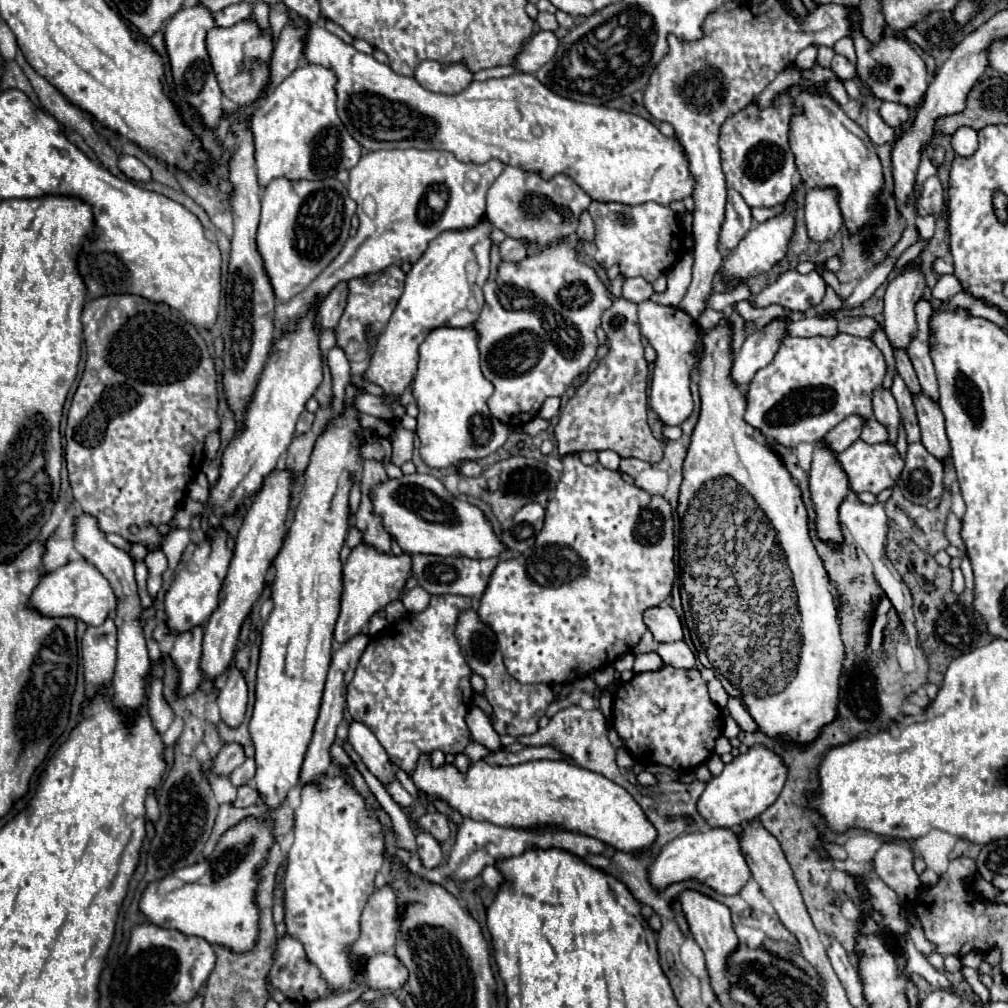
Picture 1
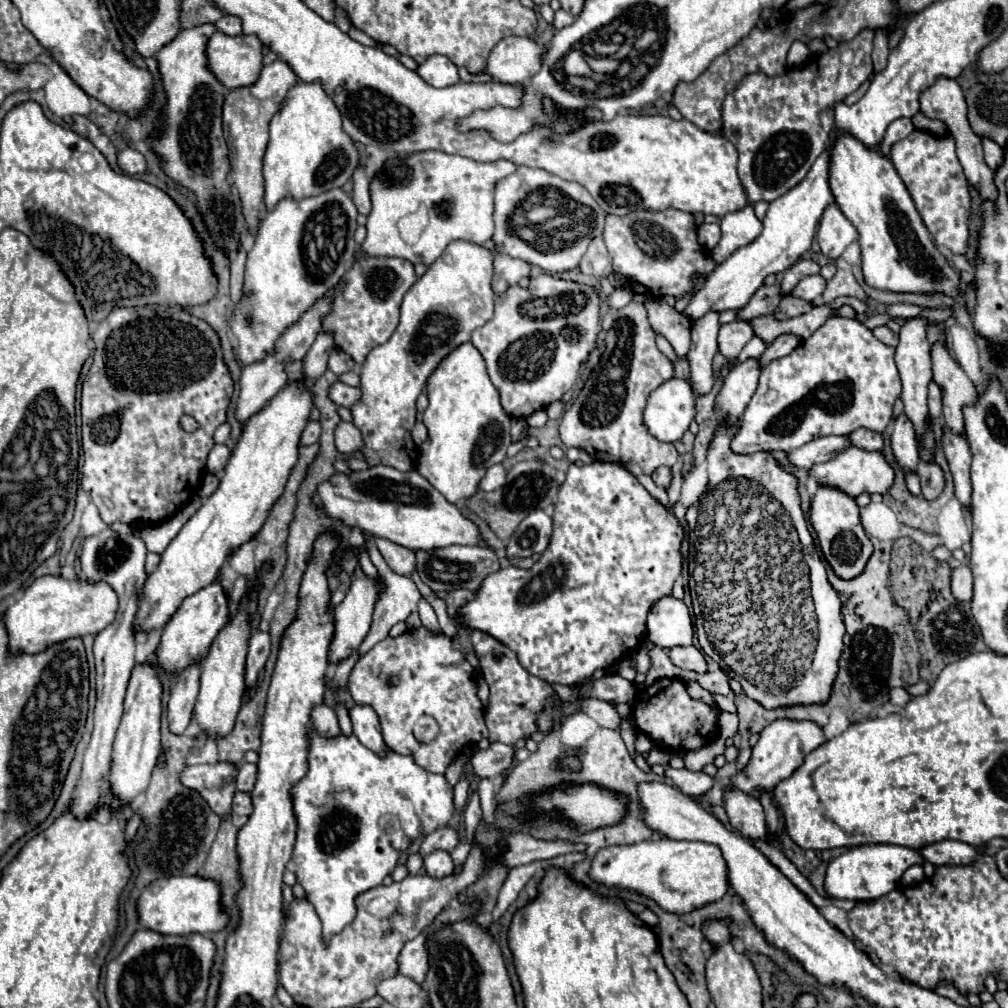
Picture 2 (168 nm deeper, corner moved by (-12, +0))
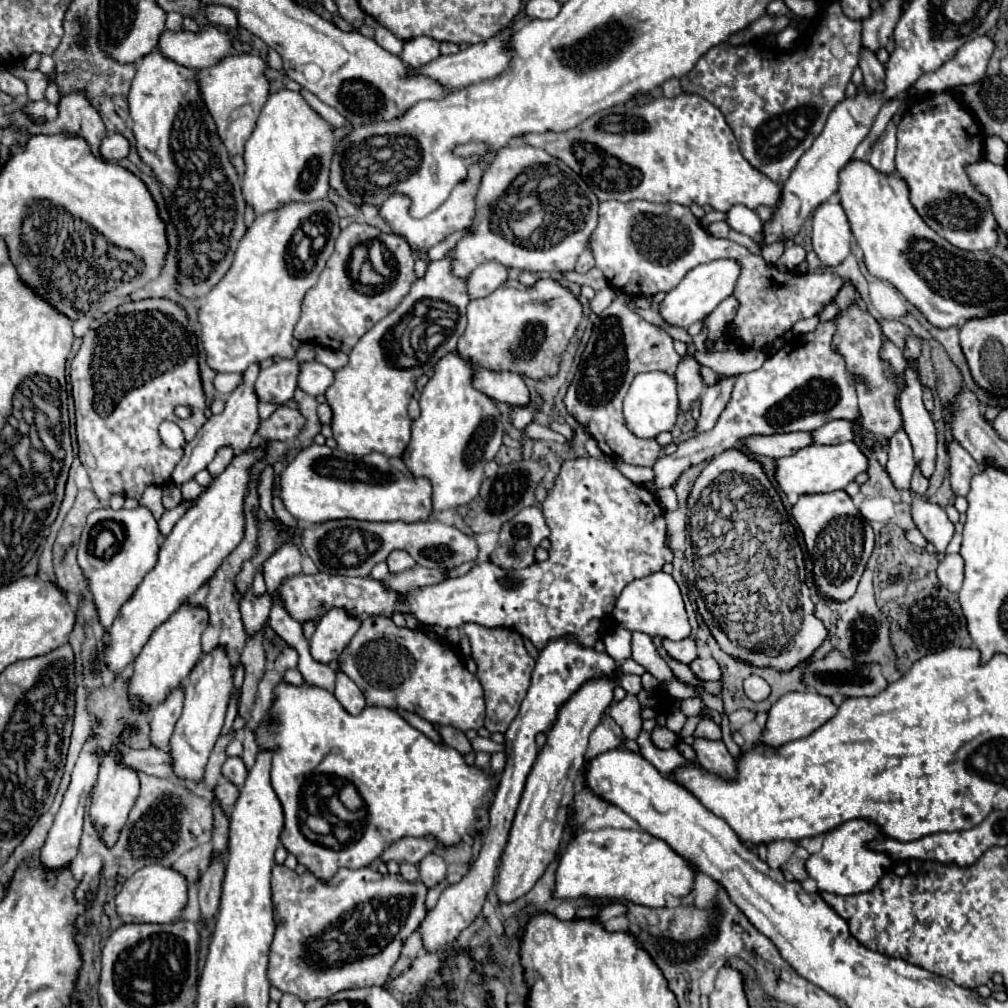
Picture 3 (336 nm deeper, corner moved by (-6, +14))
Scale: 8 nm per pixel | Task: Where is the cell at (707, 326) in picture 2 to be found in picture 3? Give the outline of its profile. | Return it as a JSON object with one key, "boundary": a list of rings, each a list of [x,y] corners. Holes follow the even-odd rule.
{"boundary":[[[690,344],[688,348],[688,356],[682,358],[674,378],[678,384],[678,402],[680,402],[680,412],[688,412],[692,408],[692,404],[700,398],[700,394],[704,392],[704,382],[700,376],[700,364],[694,360],[694,352],[696,348]]]}

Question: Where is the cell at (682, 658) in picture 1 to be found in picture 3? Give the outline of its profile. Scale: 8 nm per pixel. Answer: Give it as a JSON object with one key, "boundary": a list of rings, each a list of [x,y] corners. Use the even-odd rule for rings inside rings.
{"boundary":[[[686,638],[686,640],[680,640],[680,642],[674,642],[674,640],[664,640],[664,650],[678,662],[682,664],[690,664],[696,656],[698,656],[698,650],[696,650],[696,642],[692,638]]]}

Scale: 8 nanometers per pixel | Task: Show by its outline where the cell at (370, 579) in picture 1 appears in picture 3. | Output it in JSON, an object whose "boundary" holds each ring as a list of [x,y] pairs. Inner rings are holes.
{"boundary":[[[338,608],[328,610],[320,618],[316,632],[310,638],[312,658],[322,664],[336,660],[342,654],[342,650],[350,644],[352,636],[358,632],[358,628],[360,628],[358,618],[350,618],[350,614],[346,614],[344,610],[338,610]]]}

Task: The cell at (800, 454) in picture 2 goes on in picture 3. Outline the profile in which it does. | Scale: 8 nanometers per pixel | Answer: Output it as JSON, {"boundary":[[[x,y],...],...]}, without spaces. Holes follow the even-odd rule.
{"boundary":[[[794,432],[794,434],[772,434],[772,436],[744,438],[742,448],[754,456],[782,458],[782,456],[796,454],[800,448],[810,446],[810,442],[812,442],[810,432]]]}

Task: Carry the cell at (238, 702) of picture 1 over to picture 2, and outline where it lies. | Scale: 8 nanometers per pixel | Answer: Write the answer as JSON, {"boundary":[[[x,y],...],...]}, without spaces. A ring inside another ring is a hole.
{"boundary":[[[252,632],[250,636],[250,648],[248,648],[248,658],[246,658],[246,690],[256,686],[258,672],[264,666],[266,658],[270,656],[270,634],[266,632]]]}

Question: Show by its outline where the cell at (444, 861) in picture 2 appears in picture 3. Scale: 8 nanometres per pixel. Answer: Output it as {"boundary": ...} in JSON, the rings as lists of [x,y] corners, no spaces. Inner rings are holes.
{"boundary":[[[428,854],[418,864],[418,870],[420,870],[420,880],[424,882],[426,888],[434,888],[442,880],[446,880],[446,862],[436,854]]]}

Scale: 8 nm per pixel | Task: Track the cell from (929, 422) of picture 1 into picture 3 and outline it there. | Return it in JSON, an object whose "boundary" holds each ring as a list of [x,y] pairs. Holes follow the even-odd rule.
{"boundary":[[[948,444],[950,454],[950,484],[956,496],[966,496],[970,490],[970,480],[974,474],[982,472],[982,466],[958,444]]]}

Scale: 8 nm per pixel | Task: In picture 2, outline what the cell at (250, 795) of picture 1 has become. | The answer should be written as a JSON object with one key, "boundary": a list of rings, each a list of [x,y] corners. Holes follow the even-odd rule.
{"boundary":[[[236,792],[232,802],[232,812],[236,816],[250,816],[252,814],[252,798],[246,792]]]}

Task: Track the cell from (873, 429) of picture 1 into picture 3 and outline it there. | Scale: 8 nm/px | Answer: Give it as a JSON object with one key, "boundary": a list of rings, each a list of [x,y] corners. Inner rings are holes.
{"boundary":[[[832,420],[812,432],[812,444],[840,444],[854,438],[854,426],[848,420]]]}

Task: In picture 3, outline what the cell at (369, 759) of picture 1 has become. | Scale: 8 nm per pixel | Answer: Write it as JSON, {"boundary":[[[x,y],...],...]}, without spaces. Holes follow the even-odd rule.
{"boundary":[[[336,672],[334,696],[338,698],[338,702],[342,702],[342,706],[346,706],[346,712],[350,714],[360,714],[362,708],[366,706],[364,694],[344,672]]]}

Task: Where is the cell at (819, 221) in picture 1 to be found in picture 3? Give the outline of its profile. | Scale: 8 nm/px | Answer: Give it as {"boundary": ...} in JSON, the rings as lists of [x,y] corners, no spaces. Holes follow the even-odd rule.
{"boundary":[[[824,202],[812,220],[812,248],[822,266],[838,266],[850,254],[850,224],[840,204]]]}

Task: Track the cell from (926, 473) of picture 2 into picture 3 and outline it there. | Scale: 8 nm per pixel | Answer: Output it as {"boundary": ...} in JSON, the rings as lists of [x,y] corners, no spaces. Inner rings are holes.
{"boundary":[[[916,468],[914,470],[914,476],[912,476],[912,484],[910,484],[910,490],[914,492],[914,494],[920,494],[920,496],[924,496],[924,492],[928,490],[928,480],[920,474],[920,470]]]}

